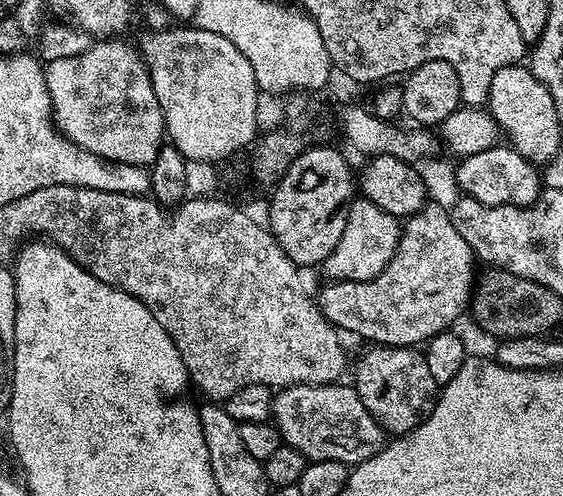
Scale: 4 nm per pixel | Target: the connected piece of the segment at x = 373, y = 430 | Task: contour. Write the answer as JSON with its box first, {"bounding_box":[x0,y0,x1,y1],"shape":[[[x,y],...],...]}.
{"bounding_box":[273,381,385,463],"shape":[[[336,381],[321,385],[284,387],[274,396],[273,422],[279,428],[279,436],[286,446],[297,449],[297,453],[312,463],[342,463],[344,459],[355,459],[358,463],[363,463],[385,446],[385,432],[379,422],[369,413],[369,409],[365,409],[365,405],[361,405],[361,397],[357,397],[354,386],[342,387],[343,385]]]}

